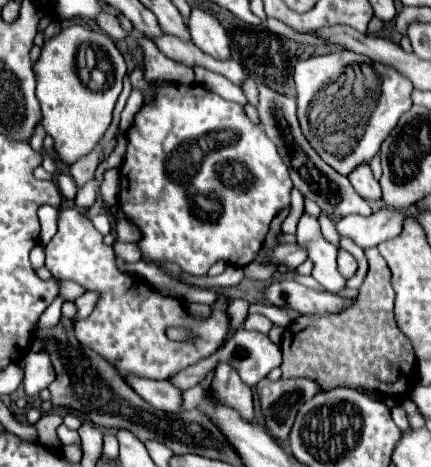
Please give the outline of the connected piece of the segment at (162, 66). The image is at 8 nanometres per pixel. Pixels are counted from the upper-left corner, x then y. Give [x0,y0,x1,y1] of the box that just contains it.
[137,38,195,84]

